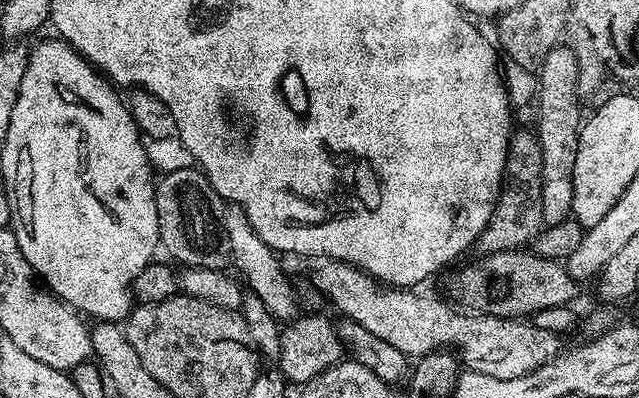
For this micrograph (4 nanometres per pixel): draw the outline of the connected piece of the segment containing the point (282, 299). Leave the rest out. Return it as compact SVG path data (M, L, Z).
M227 203L226 208L225 229L229 229L233 267L236 267L234 270L241 276L242 282L261 297L265 308L269 309L269 313L274 319L278 321L294 320L300 314L299 299L295 296L294 285L287 280L287 275L283 272L282 265L279 264L280 256L269 245L265 245L265 241L261 241L257 229L253 229L253 225L249 221L245 209L241 209L241 205Z

